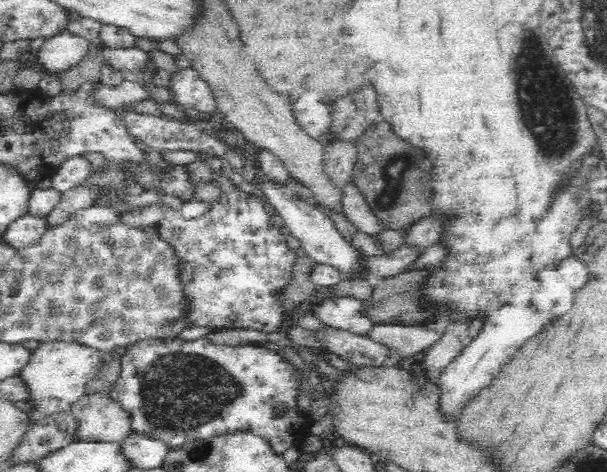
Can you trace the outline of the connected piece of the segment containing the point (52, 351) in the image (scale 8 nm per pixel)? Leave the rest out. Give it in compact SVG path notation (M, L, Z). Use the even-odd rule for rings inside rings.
M59 340L39 343L27 365L18 373L30 387L31 397L27 401L31 404L29 416L34 418L34 423L41 420L43 415L70 411L72 405L86 393L87 382L101 371L103 363L99 352L86 344L75 342Z

